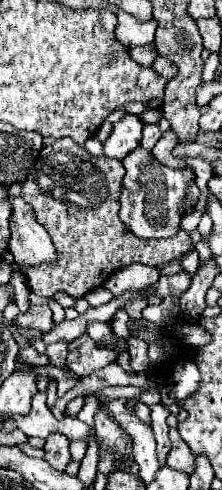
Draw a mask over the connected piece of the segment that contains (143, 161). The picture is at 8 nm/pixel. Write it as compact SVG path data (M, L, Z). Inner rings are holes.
M138 146L124 160L126 176L122 184L120 196L120 216L122 222L138 236L138 238L170 238L180 230L180 204L182 190L186 190L186 182L190 182L188 168L168 168L160 164L152 152L146 152Z

